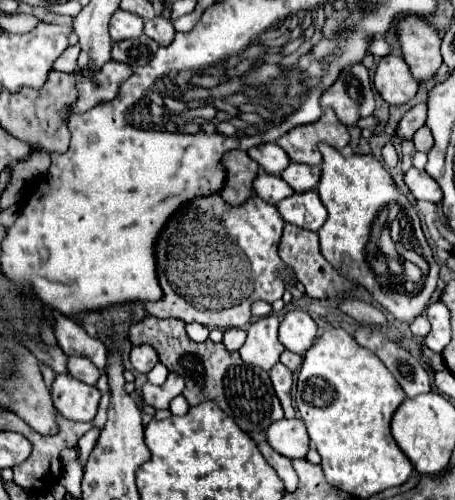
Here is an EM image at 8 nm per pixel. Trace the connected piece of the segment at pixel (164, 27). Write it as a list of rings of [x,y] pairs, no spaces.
[[[157,16],[157,18],[145,22],[145,34],[151,36],[161,46],[167,46],[175,36],[175,28],[173,28],[173,22],[169,18]]]

